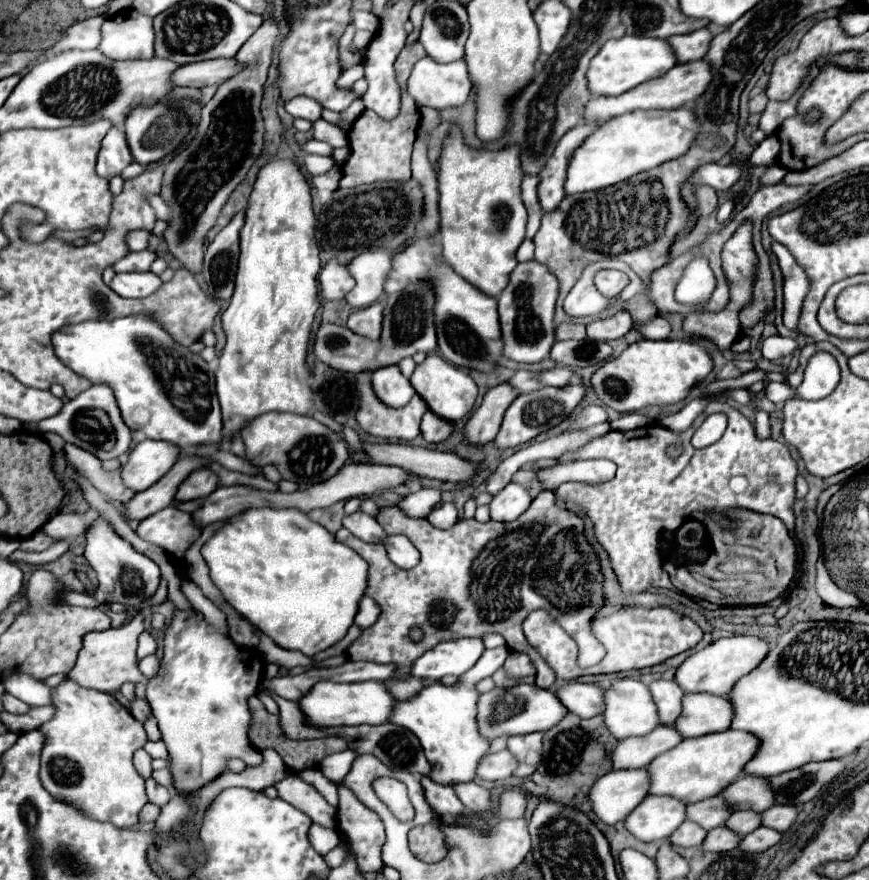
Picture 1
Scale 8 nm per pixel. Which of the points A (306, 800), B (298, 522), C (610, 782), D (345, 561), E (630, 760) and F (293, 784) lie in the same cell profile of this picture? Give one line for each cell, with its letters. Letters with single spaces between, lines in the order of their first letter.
A F
B D
C
E

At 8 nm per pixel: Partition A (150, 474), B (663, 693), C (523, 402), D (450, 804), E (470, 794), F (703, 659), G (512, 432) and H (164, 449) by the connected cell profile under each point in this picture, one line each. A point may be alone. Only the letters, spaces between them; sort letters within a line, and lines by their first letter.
A H
B
C G
D
E
F

